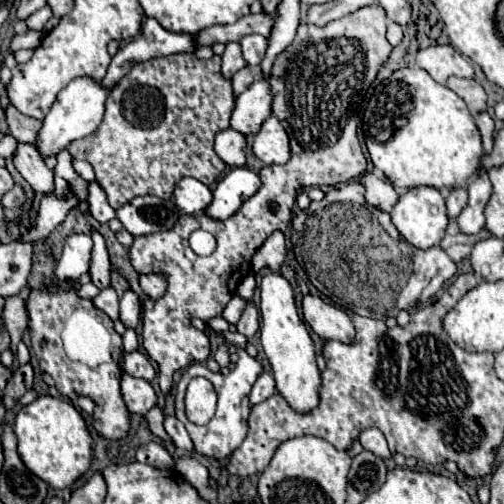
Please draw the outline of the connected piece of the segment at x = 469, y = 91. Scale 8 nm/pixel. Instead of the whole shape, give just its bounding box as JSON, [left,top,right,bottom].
[447,77,487,115]

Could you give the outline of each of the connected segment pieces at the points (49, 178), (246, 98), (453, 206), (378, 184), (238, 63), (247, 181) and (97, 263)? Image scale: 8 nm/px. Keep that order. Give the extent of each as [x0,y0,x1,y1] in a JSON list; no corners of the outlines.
[[13,143,53,193],[231,77,271,137],[445,189,467,217],[361,171,399,211],[221,43,247,79],[203,167,261,221],[91,233,111,291]]

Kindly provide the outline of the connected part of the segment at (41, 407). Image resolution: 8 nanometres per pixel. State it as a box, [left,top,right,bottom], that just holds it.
[15,395,91,489]

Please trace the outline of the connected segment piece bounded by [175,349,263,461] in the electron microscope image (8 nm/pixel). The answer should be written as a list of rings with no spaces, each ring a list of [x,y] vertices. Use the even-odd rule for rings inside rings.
[[[245,349],[239,351],[239,363],[233,371],[229,371],[227,375],[223,373],[213,373],[209,371],[207,367],[203,367],[205,363],[193,363],[189,365],[189,369],[185,369],[181,381],[177,383],[177,393],[175,393],[175,415],[179,421],[183,421],[183,425],[187,427],[191,439],[193,439],[193,445],[195,445],[195,451],[201,453],[201,455],[207,455],[211,459],[217,459],[217,461],[223,461],[225,457],[229,457],[241,443],[243,439],[247,437],[247,431],[249,431],[249,425],[247,425],[247,417],[249,417],[249,411],[251,411],[251,403],[249,403],[249,391],[255,383],[255,379],[259,377],[259,373],[263,371],[263,365],[261,365],[261,359],[259,357],[251,357]],[[193,377],[205,377],[207,381],[211,381],[215,393],[217,393],[217,411],[213,415],[213,419],[199,427],[195,423],[191,423],[187,417],[185,417],[185,407],[183,407],[183,397],[185,397],[185,389],[187,389],[187,383],[193,379]]]

